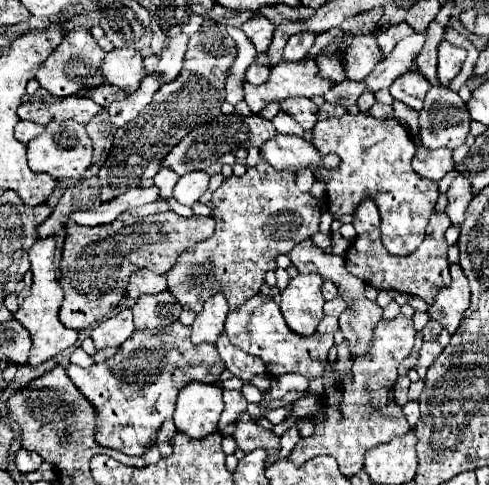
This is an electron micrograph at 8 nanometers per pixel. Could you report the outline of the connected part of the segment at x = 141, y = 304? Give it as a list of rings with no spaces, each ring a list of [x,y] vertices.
[[[169,290],[161,294],[143,294],[133,306],[135,328],[163,328],[175,322],[181,314],[181,304]]]

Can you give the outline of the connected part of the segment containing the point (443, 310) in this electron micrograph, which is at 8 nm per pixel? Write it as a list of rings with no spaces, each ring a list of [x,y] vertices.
[[[451,264],[451,278],[453,278],[451,284],[445,286],[441,294],[437,294],[427,314],[453,334],[455,328],[459,326],[463,312],[469,306],[469,284],[459,264]]]

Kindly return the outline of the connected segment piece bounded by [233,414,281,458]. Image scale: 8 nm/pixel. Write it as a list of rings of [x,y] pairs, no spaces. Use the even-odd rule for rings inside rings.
[[[243,414],[237,420],[237,430],[233,432],[233,438],[237,446],[245,446],[245,452],[253,452],[255,448],[265,448],[267,458],[275,458],[281,452],[279,436],[275,436],[271,430],[265,430],[249,420],[249,414]]]

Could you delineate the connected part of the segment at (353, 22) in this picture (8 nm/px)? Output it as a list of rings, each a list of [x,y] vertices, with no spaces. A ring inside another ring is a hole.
[[[373,8],[373,10],[367,10],[365,14],[355,14],[353,18],[347,18],[341,24],[341,30],[343,32],[353,32],[353,34],[355,32],[369,34],[369,32],[377,30],[381,16],[383,16],[383,8]]]

